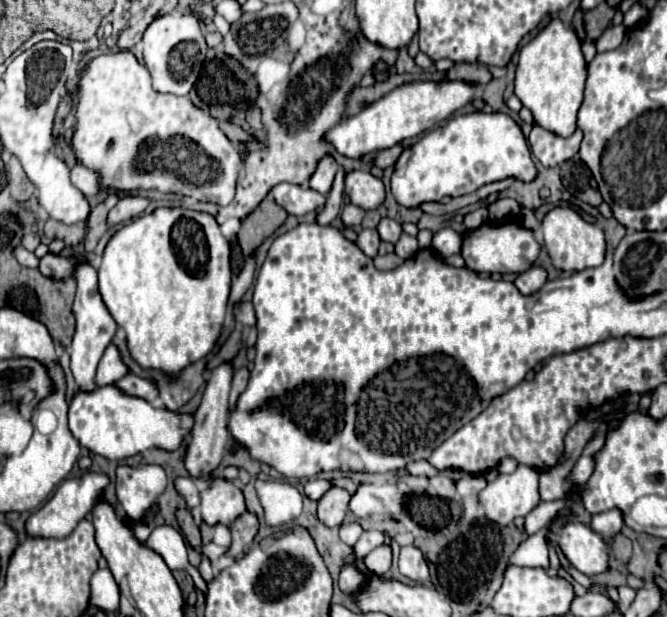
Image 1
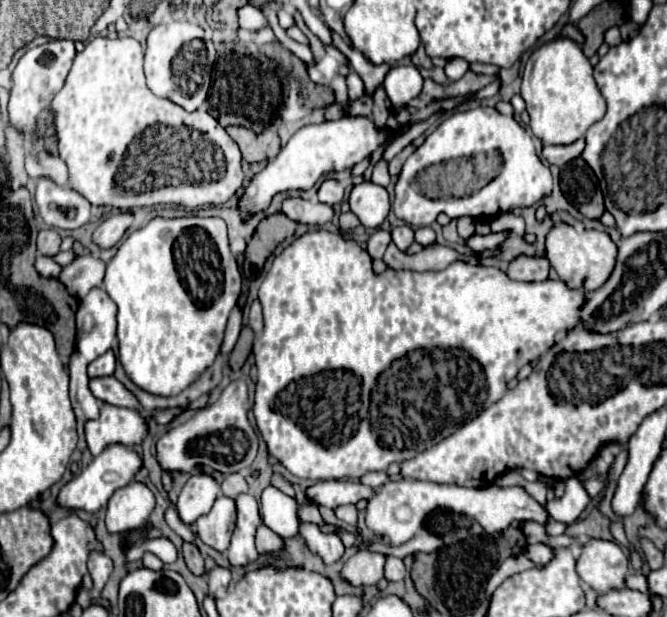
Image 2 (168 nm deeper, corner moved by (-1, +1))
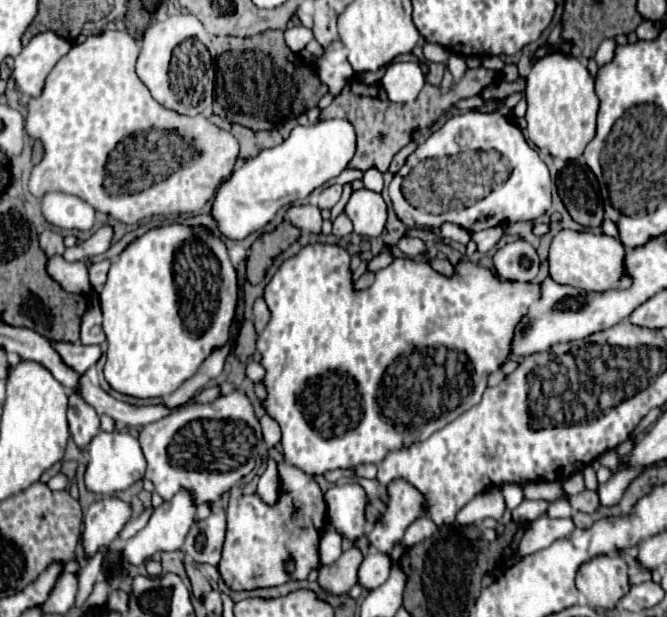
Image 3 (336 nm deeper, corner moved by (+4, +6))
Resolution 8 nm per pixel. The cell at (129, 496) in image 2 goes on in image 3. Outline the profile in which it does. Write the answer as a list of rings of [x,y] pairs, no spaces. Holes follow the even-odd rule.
[[[104,497],[92,503],[84,517],[82,533],[82,547],[86,559],[92,559],[102,547],[108,547],[118,537],[130,515],[130,505],[114,497]]]

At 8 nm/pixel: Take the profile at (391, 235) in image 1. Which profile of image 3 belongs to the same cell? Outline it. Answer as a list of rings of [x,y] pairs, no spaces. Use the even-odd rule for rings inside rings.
[[[402,237],[398,241],[398,249],[406,255],[406,257],[418,257],[418,255],[426,255],[428,253],[428,245],[422,239],[412,239],[412,237]]]

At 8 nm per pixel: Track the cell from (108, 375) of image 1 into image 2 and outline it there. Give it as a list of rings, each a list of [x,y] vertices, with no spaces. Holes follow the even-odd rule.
[[[107,350],[103,356],[99,356],[99,360],[91,362],[91,368],[89,368],[91,378],[111,376],[113,372],[115,372],[115,354],[113,354],[113,350]]]

